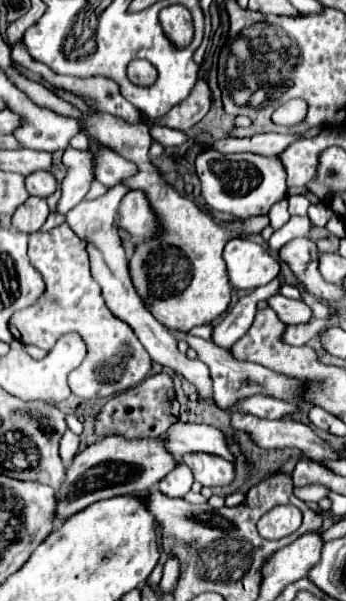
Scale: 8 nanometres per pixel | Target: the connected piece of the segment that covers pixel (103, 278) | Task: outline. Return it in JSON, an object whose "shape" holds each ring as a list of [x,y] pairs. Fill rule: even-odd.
{"shape":[[[117,184],[117,186],[109,188],[107,194],[103,194],[101,198],[81,200],[81,204],[77,204],[75,208],[71,208],[67,212],[67,224],[71,226],[71,230],[77,236],[81,236],[81,240],[87,242],[87,252],[89,252],[89,260],[91,260],[91,276],[101,286],[101,294],[103,294],[107,308],[119,320],[127,322],[137,332],[137,338],[141,340],[141,344],[145,346],[145,350],[149,352],[153,362],[159,362],[159,364],[169,366],[175,372],[183,374],[189,382],[193,382],[197,386],[197,390],[203,398],[209,398],[213,394],[211,380],[209,380],[209,368],[201,360],[191,360],[177,350],[175,336],[149,314],[149,310],[145,308],[145,304],[141,302],[141,298],[137,296],[137,292],[133,288],[133,282],[131,282],[131,276],[127,270],[125,248],[121,244],[121,234],[113,226],[113,218],[117,214],[117,204],[121,202],[121,196],[125,196],[125,192],[127,192],[127,188],[123,188],[122,184]]]}

